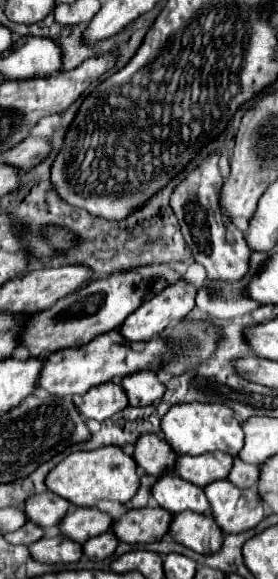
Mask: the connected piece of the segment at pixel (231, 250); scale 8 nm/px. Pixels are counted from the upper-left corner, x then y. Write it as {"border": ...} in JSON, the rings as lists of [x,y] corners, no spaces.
{"border":[[[218,153],[202,159],[202,163],[194,171],[190,171],[186,179],[176,187],[170,205],[178,217],[184,241],[192,249],[194,261],[204,265],[208,279],[238,281],[248,271],[248,259],[252,249],[246,245],[242,231],[232,223],[230,217],[222,213],[220,207],[222,177],[218,171],[218,159],[220,159]]]}

